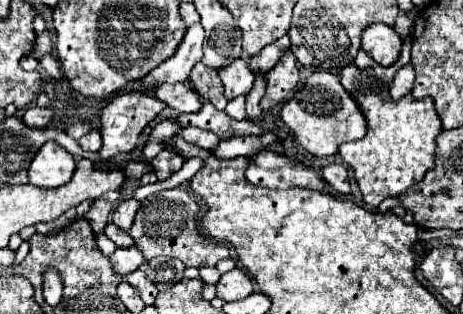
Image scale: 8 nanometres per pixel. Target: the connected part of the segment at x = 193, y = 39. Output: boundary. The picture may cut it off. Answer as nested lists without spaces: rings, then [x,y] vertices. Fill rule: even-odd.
[[[193,24],[187,28],[187,34],[179,46],[179,50],[175,52],[173,58],[165,60],[163,64],[159,64],[157,68],[153,68],[143,80],[141,86],[143,88],[155,88],[155,84],[165,84],[165,82],[185,82],[191,74],[191,70],[195,68],[197,62],[201,62],[203,58],[203,36],[205,30],[201,24]]]

